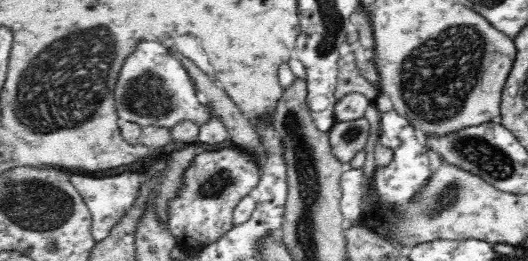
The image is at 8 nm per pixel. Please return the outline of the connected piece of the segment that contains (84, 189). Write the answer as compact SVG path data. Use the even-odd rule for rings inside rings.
M123 171L117 175L96 177L88 174L70 175L71 183L82 195L87 209L91 214L90 232L95 242L103 241L107 237L112 225L131 207L138 192L142 177L135 172Z

